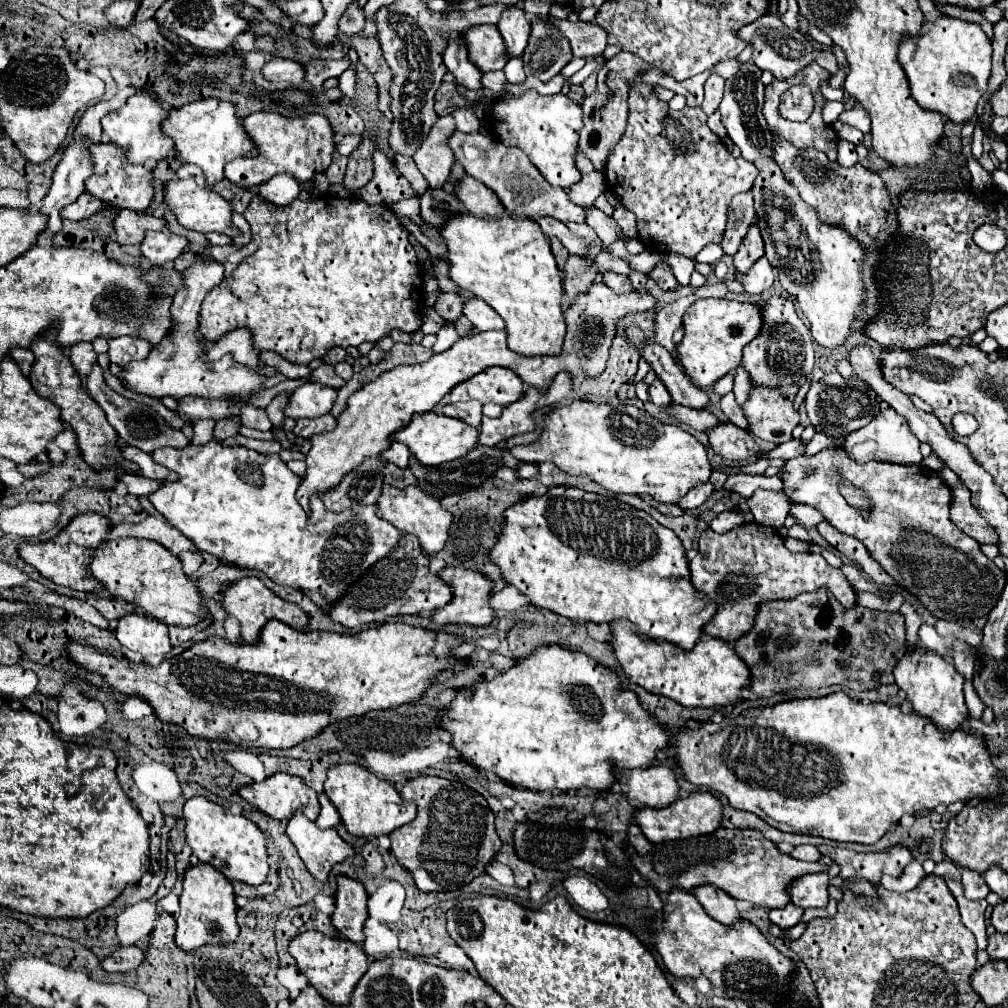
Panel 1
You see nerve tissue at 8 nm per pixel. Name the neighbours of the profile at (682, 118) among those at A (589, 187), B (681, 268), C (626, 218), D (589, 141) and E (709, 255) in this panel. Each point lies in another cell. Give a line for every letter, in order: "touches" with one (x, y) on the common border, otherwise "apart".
A: touches (605, 179)
B: touches (679, 254)
C: touches (635, 219)
D: touches (627, 118)
E: touches (704, 246)

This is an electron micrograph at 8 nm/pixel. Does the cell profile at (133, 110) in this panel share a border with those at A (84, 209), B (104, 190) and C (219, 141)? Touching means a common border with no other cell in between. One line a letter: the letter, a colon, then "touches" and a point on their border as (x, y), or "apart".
A: apart
B: touches (126, 158)
C: touches (165, 135)

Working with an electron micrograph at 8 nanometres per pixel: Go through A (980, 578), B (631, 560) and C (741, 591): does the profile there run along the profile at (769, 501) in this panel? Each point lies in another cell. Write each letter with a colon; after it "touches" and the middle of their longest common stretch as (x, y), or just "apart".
A: touches (786, 496)
B: apart
C: touches (766, 525)

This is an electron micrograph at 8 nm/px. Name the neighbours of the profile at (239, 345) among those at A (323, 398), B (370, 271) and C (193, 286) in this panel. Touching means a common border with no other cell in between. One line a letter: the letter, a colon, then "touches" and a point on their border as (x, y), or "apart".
A: apart
B: touches (237, 329)
C: touches (234, 361)

